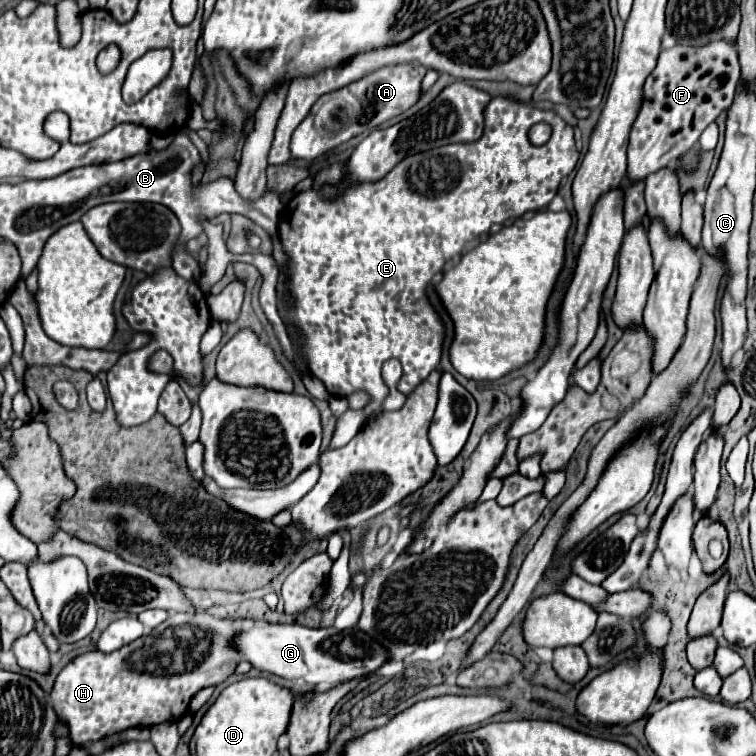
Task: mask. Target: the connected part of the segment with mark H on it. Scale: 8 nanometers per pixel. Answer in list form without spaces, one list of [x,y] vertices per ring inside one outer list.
[[[173,614],[151,634],[143,634],[121,650],[111,654],[91,650],[75,656],[59,672],[51,690],[55,714],[67,724],[71,742],[99,740],[131,726],[177,722],[195,692],[221,684],[241,660],[227,644],[235,630],[231,624],[209,614]]]

